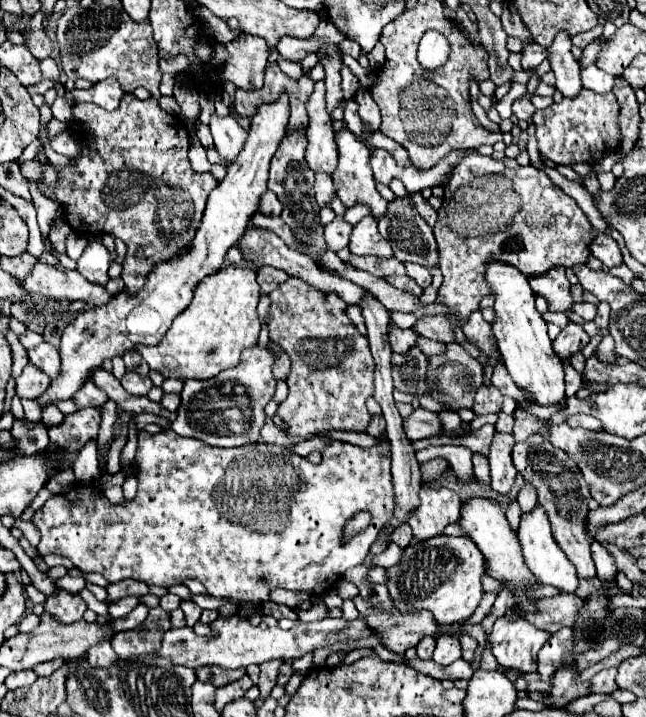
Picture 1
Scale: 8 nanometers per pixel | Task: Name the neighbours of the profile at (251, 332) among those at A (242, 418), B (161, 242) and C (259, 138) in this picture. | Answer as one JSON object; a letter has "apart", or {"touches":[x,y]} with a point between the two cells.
{"A":{"touches":[224,369]},"B":"apart","C":{"touches":[183,310]}}

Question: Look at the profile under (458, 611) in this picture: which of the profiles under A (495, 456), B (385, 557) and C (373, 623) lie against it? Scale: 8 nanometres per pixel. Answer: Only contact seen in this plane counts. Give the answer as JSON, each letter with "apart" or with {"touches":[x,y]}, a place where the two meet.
{"A":"apart","B":{"touches":[398,560]},"C":{"touches":[418,611]}}

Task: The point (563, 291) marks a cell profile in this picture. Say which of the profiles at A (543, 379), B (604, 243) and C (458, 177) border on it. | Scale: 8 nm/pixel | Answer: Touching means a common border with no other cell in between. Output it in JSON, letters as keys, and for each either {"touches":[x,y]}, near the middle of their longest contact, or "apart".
{"A":{"touches":[531,286]},"B":"apart","C":{"touches":[548,270]}}

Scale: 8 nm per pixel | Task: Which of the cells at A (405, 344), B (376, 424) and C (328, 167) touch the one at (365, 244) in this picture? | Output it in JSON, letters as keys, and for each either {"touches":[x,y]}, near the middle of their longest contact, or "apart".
{"A":"apart","B":"apart","C":"apart"}

